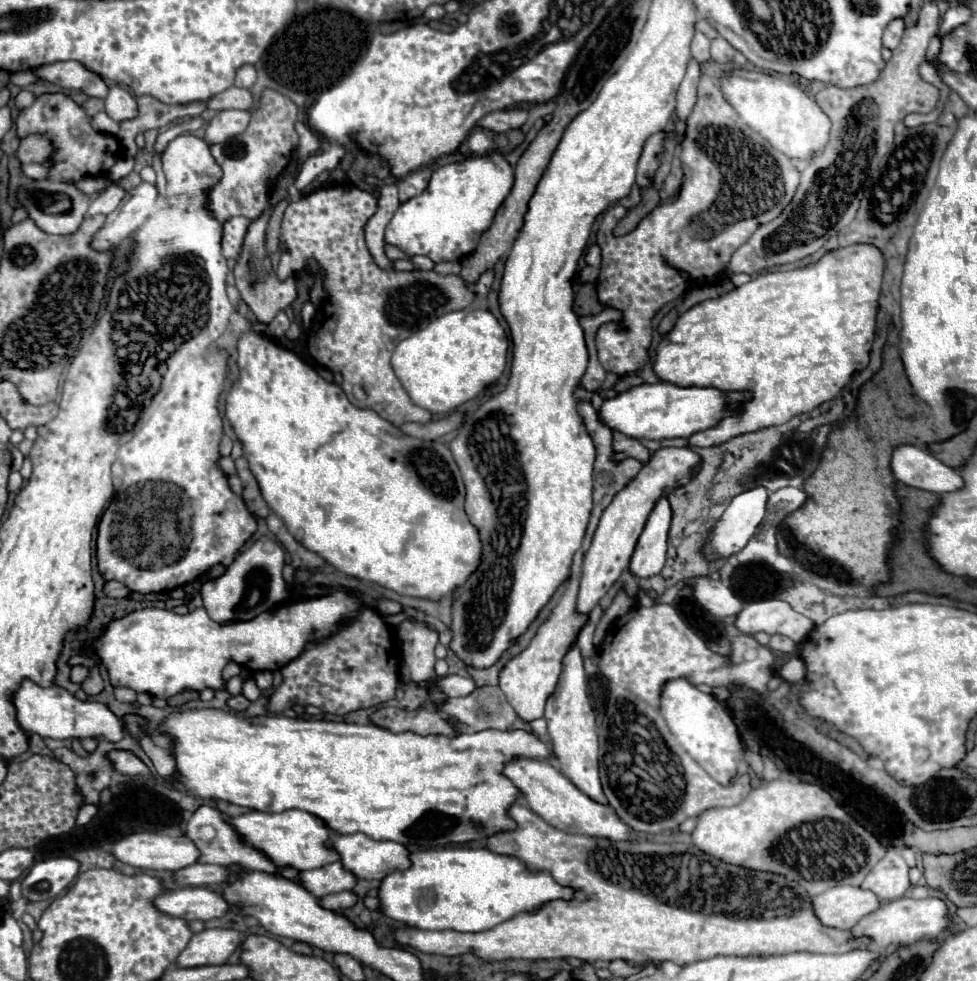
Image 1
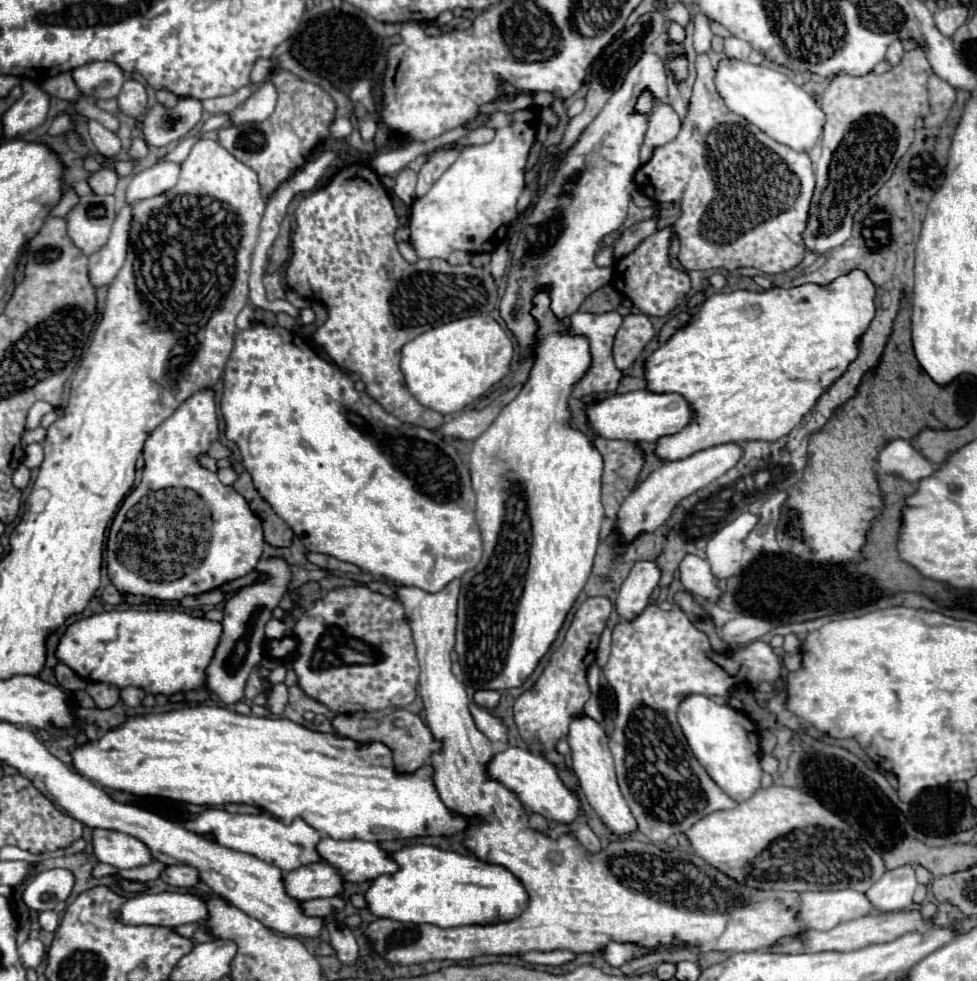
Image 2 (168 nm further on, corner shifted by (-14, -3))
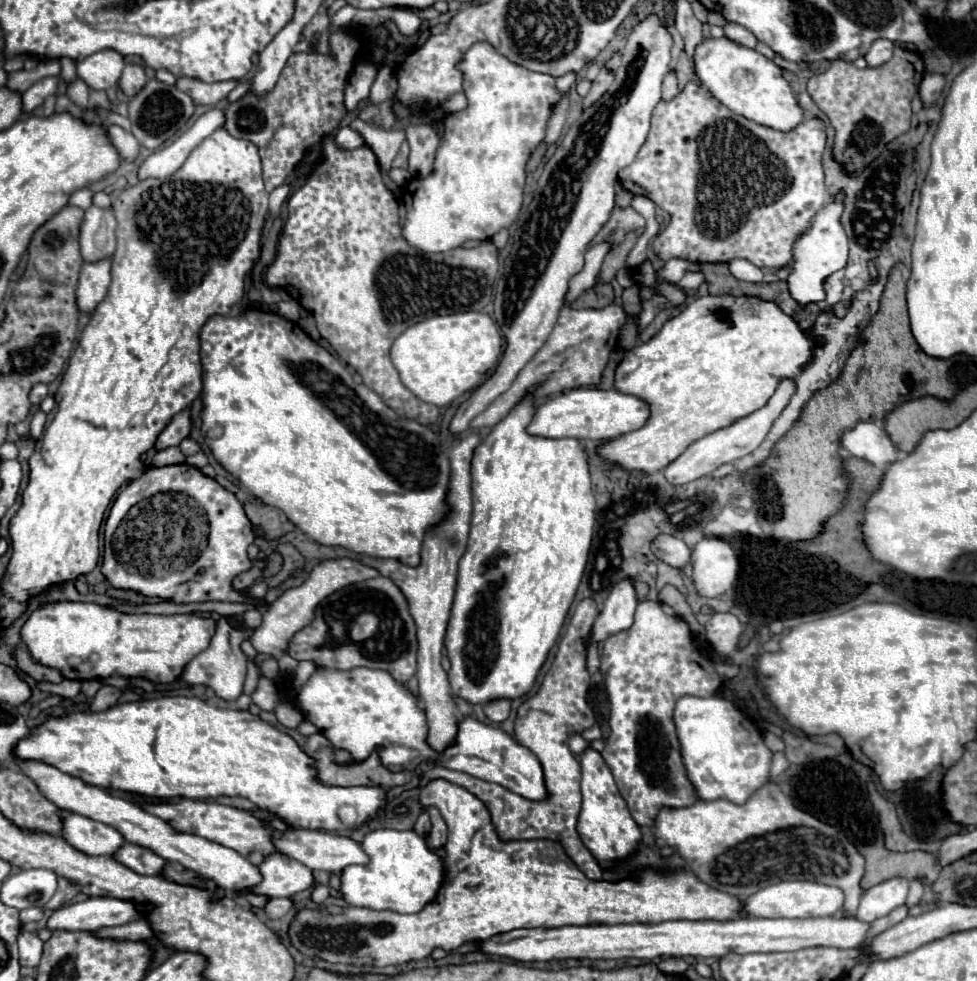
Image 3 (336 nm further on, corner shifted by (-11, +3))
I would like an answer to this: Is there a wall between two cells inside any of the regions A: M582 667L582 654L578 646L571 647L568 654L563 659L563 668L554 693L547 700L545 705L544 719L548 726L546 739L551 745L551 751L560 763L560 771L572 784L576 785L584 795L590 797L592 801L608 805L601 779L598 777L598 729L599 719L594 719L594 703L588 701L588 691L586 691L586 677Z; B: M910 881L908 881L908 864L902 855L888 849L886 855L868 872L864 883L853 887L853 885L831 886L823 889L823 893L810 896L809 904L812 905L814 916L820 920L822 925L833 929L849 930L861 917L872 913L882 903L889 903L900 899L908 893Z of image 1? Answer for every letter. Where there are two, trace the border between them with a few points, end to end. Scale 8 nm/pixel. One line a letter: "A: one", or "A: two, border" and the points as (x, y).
A: one
B: two, border (860, 885), (861, 888), (870, 891), (880, 900)

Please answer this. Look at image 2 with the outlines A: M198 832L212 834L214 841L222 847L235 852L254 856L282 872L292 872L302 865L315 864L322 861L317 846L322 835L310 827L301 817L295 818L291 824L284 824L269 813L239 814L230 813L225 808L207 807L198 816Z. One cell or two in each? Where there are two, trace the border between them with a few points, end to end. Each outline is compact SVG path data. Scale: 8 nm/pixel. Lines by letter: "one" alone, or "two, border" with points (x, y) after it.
A: one

